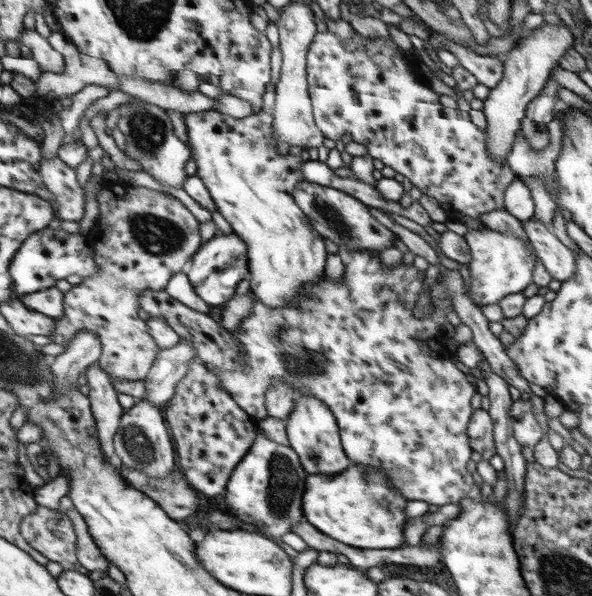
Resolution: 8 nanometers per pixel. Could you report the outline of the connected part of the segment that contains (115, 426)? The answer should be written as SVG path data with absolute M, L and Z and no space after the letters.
M96 362L89 367L88 393L92 398L92 410L99 427L99 436L109 462L113 466L123 467L124 461L116 449L116 436L125 417L125 408L119 400L120 391L112 381L112 376Z

